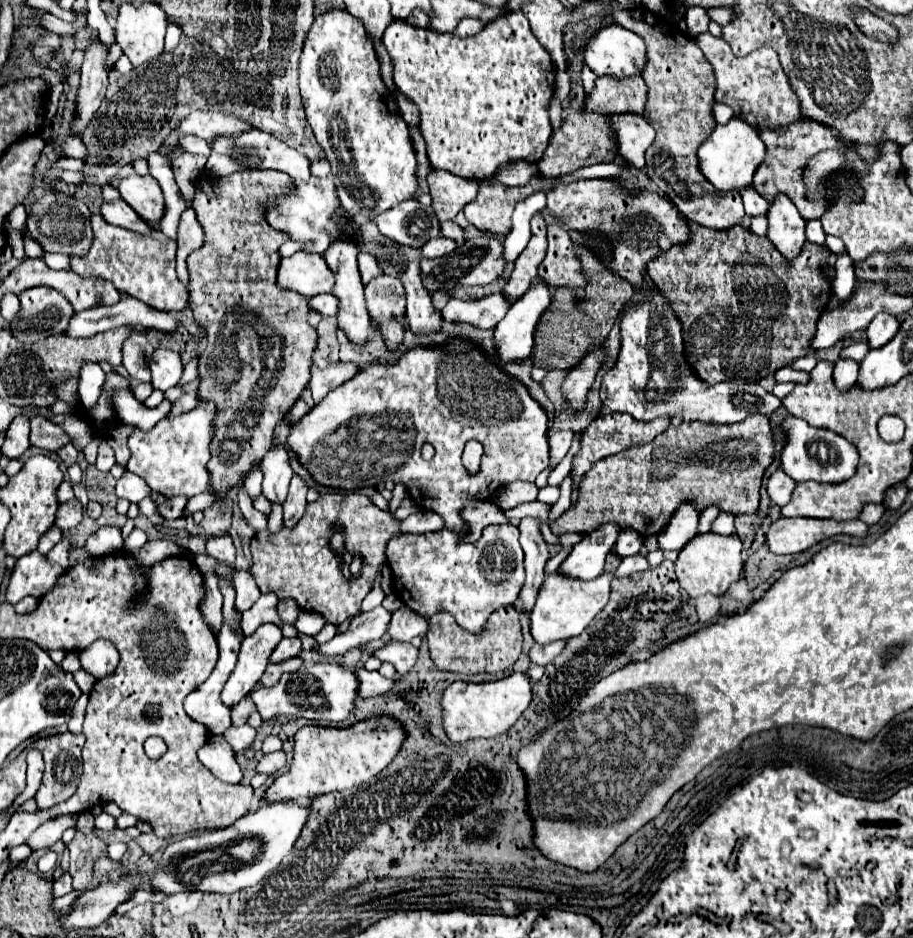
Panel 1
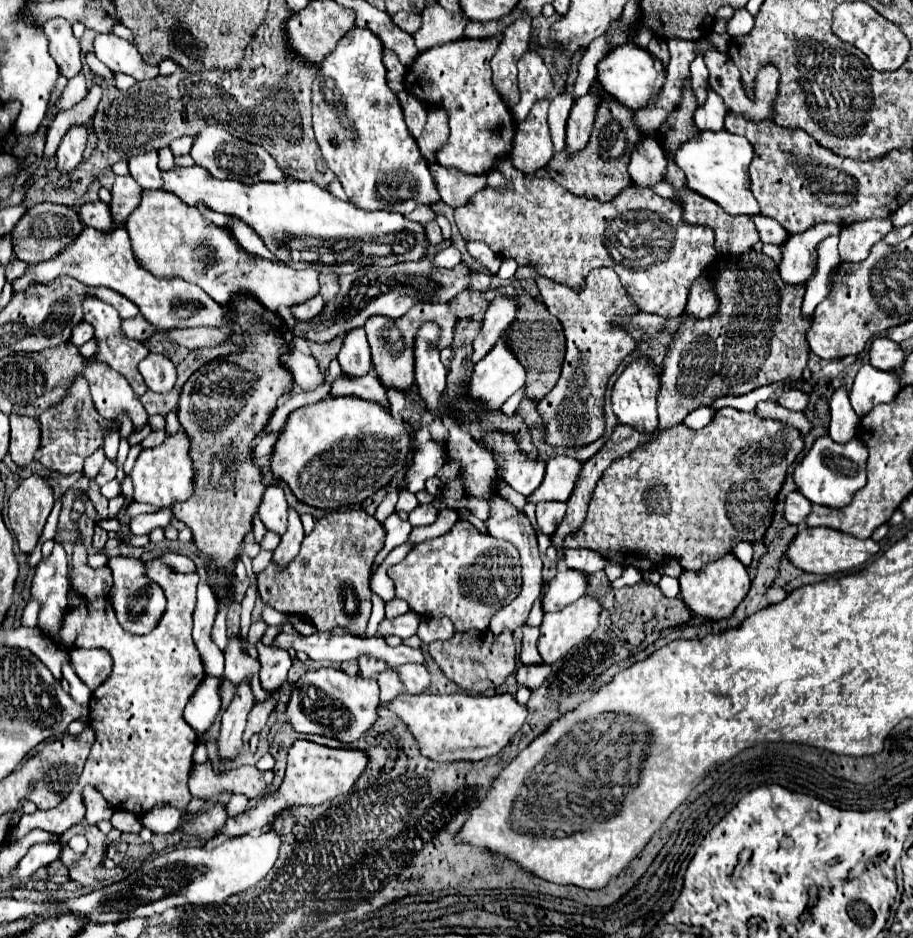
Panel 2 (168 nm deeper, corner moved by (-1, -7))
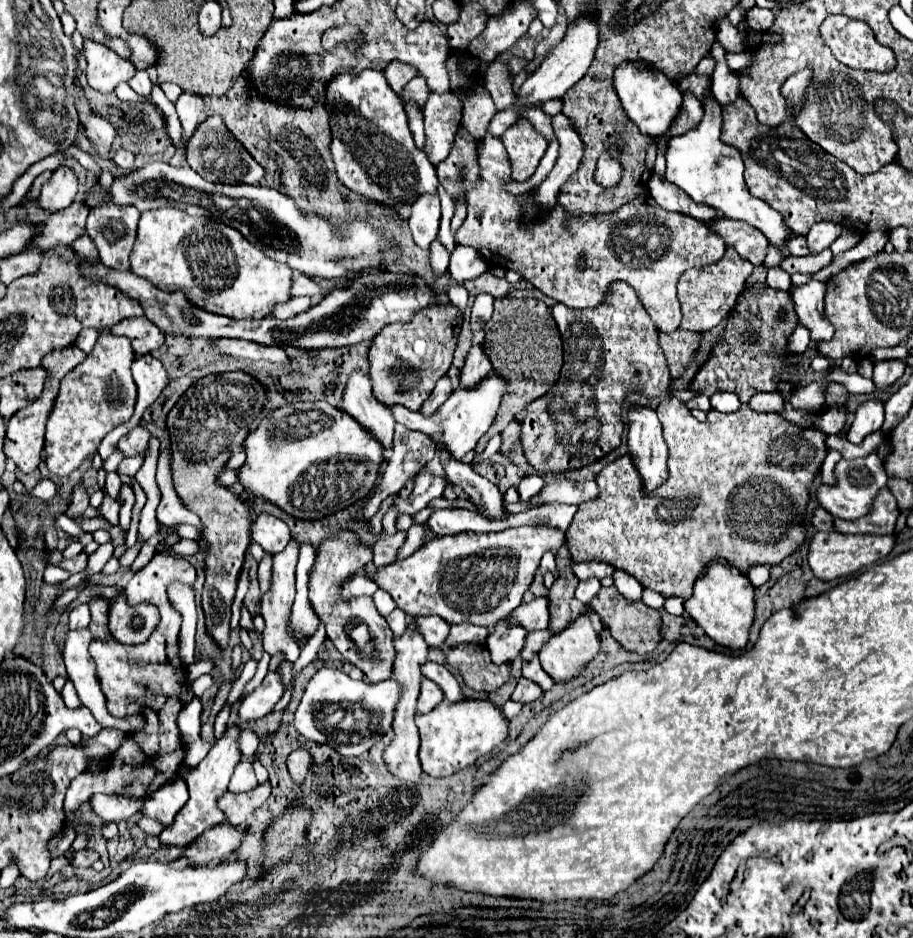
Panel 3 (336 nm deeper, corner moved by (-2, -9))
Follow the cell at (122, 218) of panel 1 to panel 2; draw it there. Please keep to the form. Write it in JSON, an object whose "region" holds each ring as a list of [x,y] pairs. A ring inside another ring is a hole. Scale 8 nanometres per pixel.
{"region":[[[97,200],[97,202],[87,202],[81,212],[79,212],[81,220],[85,226],[91,226],[95,230],[107,232],[111,228],[115,228],[115,222],[111,222],[111,210],[105,202]]]}

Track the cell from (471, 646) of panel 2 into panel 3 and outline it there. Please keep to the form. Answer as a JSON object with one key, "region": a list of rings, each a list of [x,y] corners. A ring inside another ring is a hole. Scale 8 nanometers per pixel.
{"region":[[[460,644],[446,652],[448,664],[458,668],[466,686],[478,692],[494,692],[508,682],[510,666],[492,664],[484,644]]]}

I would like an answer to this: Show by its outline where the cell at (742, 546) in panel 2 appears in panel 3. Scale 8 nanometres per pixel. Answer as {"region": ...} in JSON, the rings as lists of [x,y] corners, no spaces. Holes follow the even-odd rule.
{"region":[[[754,566],[750,572],[748,572],[748,580],[760,588],[762,584],[766,584],[770,580],[770,568],[768,566]]]}

